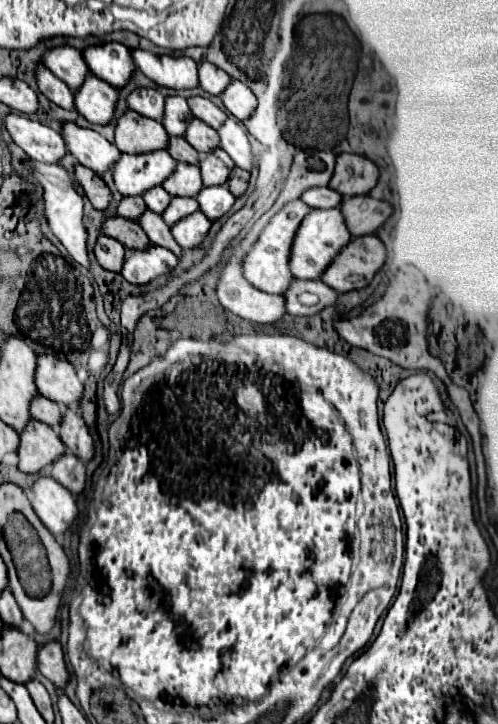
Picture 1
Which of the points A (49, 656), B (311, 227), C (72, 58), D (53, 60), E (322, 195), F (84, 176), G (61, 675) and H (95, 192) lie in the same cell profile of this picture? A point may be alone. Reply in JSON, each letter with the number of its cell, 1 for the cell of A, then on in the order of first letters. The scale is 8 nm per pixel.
{"A":1,"B":2,"C":3,"D":3,"E":4,"F":5,"G":1,"H":5}

